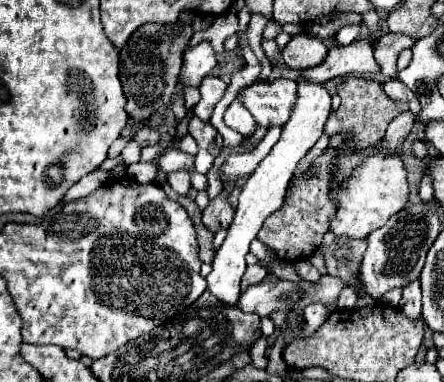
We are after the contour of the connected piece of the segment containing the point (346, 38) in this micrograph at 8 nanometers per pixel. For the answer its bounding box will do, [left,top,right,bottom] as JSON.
[335,24,361,44]

